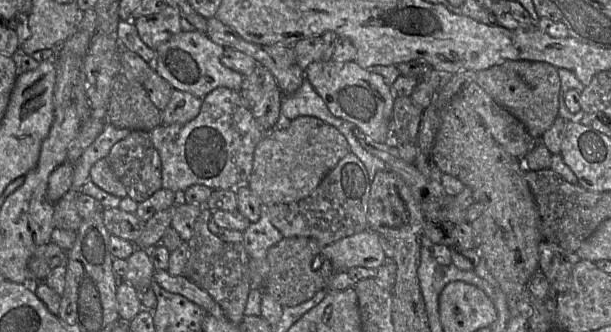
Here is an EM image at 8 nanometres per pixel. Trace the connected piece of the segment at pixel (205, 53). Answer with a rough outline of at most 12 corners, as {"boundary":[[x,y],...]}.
{"boundary":[[182,31],[155,49],[153,70],[203,98],[240,91],[244,76],[221,63],[224,47]]}

